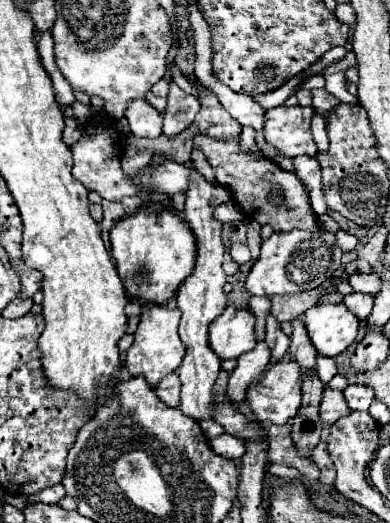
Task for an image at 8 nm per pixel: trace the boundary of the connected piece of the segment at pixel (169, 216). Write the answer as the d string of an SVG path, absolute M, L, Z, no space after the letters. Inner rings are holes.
M159 203L119 221L111 231L111 249L127 295L141 305L165 305L193 271L193 235L189 235L183 217ZM155 211L161 211L161 215L155 215Z

